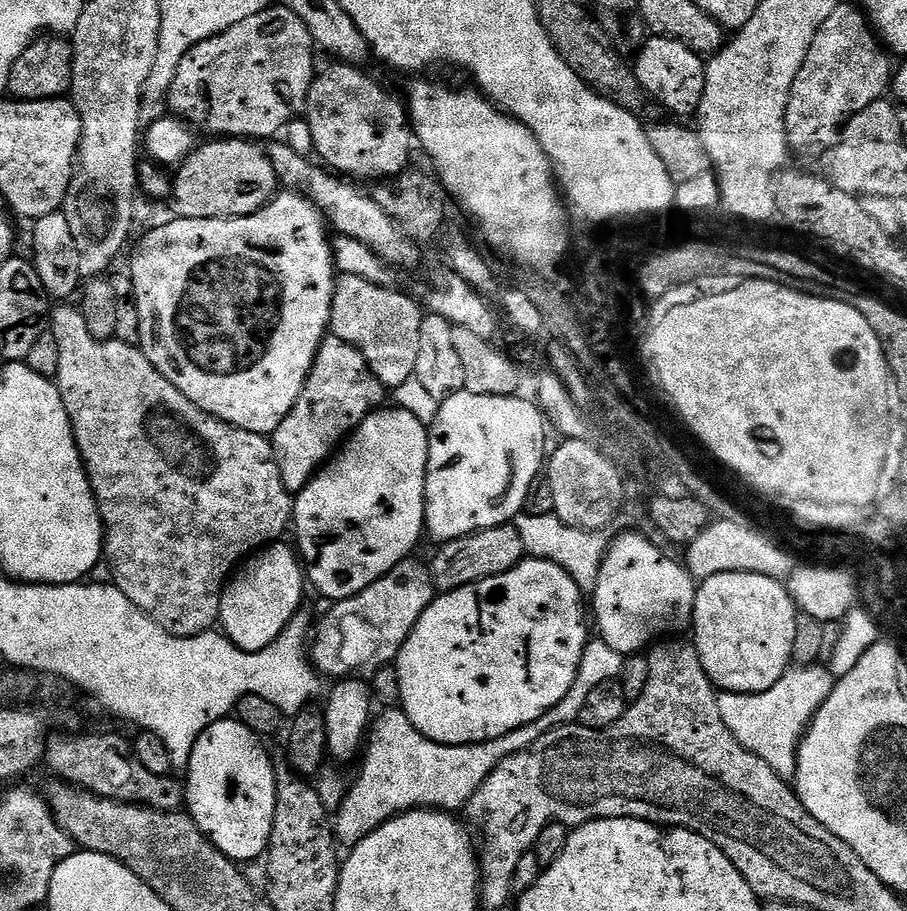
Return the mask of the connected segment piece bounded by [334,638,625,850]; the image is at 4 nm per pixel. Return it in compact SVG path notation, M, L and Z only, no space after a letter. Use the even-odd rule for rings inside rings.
M589 639L586 650L582 650L582 662L578 666L574 686L570 686L570 694L566 694L558 706L542 714L542 718L518 730L510 730L510 734L502 738L486 740L483 744L439 744L414 730L410 718L406 718L399 707L381 711L381 716L379 713L370 725L366 747L359 761L360 773L353 784L351 781L340 809L334 814L337 841L350 850L362 842L366 834L378 830L378 826L390 818L399 816L401 812L413 812L416 808L435 808L451 813L455 813L456 808L463 809L478 786L482 786L488 775L510 754L518 754L534 746L534 742L538 742L538 738L550 730L561 728L563 724L577 723L582 706L586 706L586 698L590 698L590 693L597 686L602 686L602 682L619 677L624 658L621 652L606 646L604 640Z

